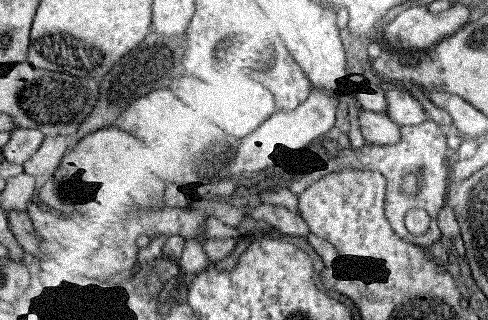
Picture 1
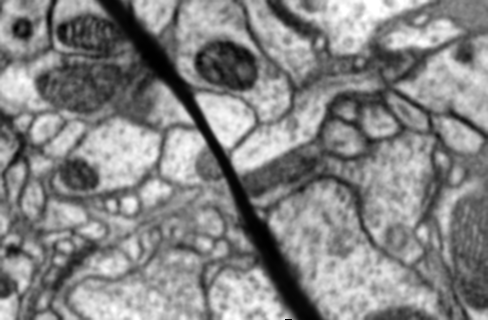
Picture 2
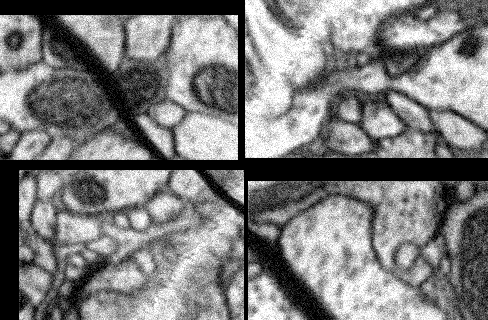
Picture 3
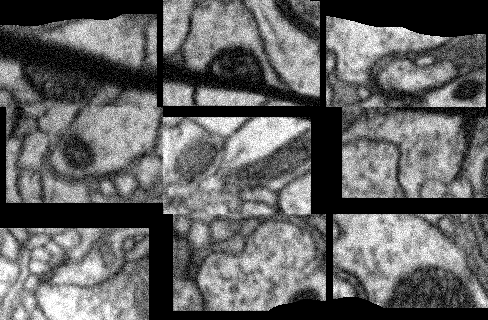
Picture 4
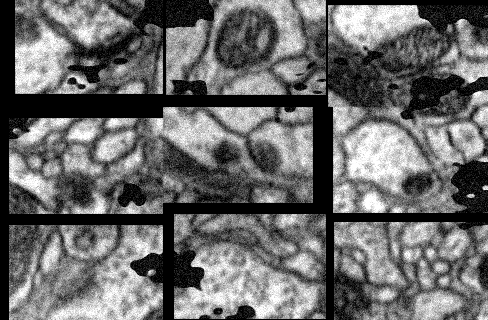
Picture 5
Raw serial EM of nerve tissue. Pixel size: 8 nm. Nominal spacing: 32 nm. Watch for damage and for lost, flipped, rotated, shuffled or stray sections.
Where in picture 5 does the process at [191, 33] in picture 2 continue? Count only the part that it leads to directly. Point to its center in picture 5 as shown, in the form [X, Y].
[253, 26]

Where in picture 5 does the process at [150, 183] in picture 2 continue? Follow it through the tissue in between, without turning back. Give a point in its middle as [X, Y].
[342, 202]

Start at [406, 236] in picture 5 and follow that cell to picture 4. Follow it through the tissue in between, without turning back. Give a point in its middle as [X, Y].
[58, 194]

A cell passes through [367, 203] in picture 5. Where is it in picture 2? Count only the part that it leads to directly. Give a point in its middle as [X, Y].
[130, 206]

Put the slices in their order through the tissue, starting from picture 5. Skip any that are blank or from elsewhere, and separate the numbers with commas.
5, 1, 4, 3, 2

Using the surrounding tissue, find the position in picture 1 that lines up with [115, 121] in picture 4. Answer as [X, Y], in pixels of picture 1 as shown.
[102, 162]

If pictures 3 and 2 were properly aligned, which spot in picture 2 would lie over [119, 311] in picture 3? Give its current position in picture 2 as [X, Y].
[105, 297]

